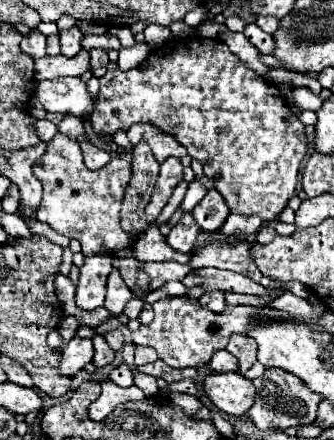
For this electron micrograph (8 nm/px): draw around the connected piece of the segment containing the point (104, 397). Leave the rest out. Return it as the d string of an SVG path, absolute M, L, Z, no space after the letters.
M105 381L103 383L103 393L89 405L89 417L93 421L103 421L117 405L125 403L125 401L139 401L145 399L145 393L139 387L119 387L113 381Z

